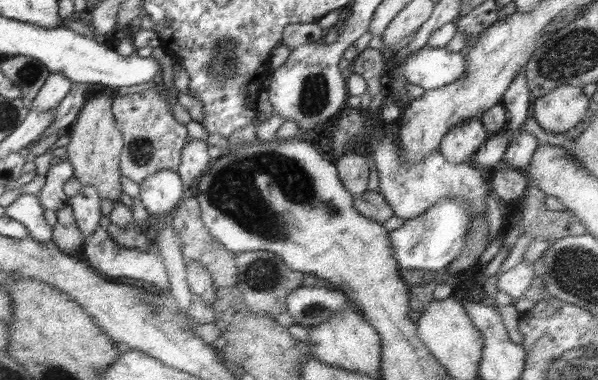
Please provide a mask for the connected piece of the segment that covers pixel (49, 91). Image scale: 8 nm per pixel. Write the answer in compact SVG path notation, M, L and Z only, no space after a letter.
M56 71L49 73L46 83L40 87L36 100L32 102L32 106L28 110L44 113L58 108L60 102L70 93L71 84L72 82L66 79L62 73L56 73Z

